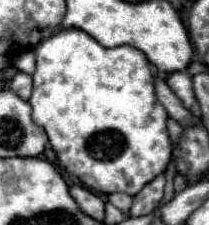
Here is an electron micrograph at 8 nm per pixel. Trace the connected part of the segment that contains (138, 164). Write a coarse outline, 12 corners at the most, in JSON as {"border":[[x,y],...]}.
{"border":[[81,29],[35,47],[33,123],[95,193],[171,161],[147,57]]}

